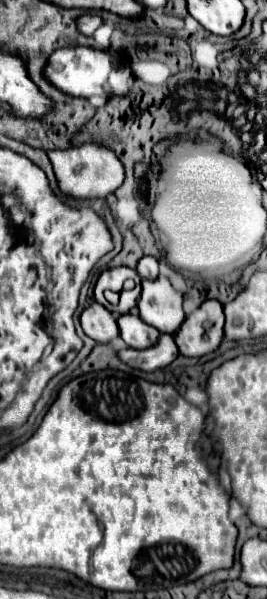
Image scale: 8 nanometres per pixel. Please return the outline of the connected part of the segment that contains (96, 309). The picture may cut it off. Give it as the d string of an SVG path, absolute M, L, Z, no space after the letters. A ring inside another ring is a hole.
M92 302L82 314L80 314L80 324L84 328L84 332L94 338L100 344L112 342L114 338L120 336L118 324L116 324L116 316L106 310L102 304Z

